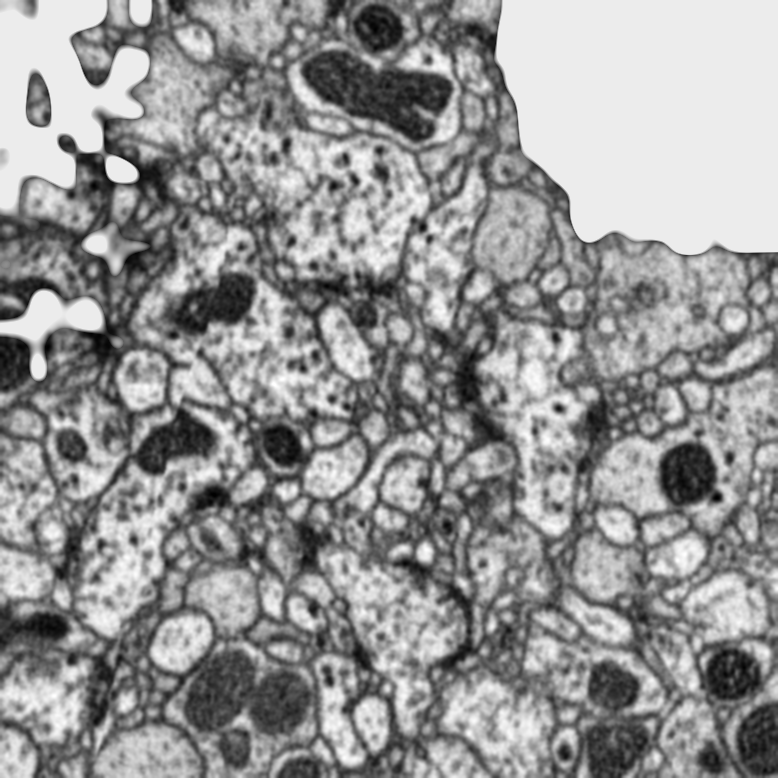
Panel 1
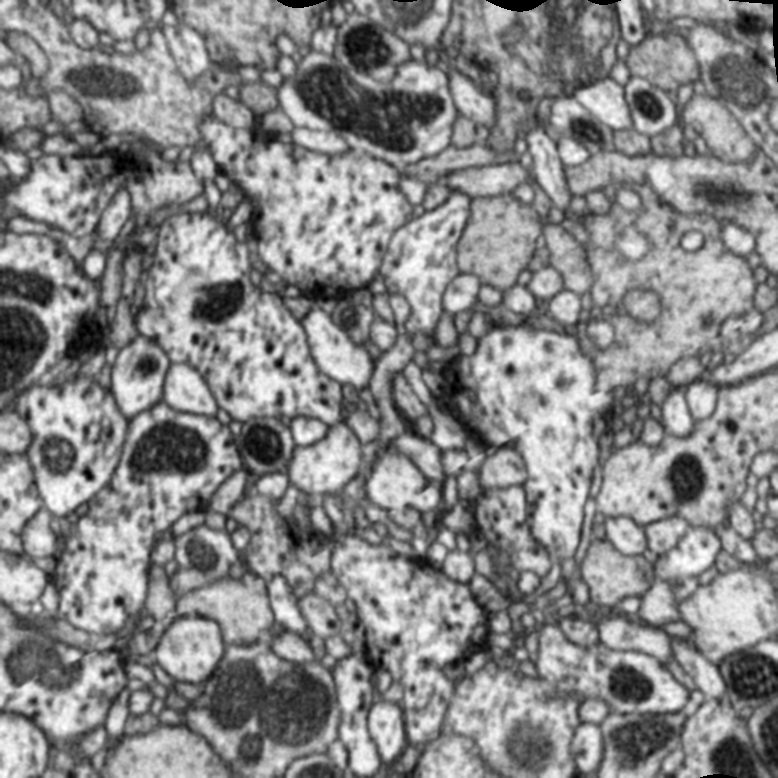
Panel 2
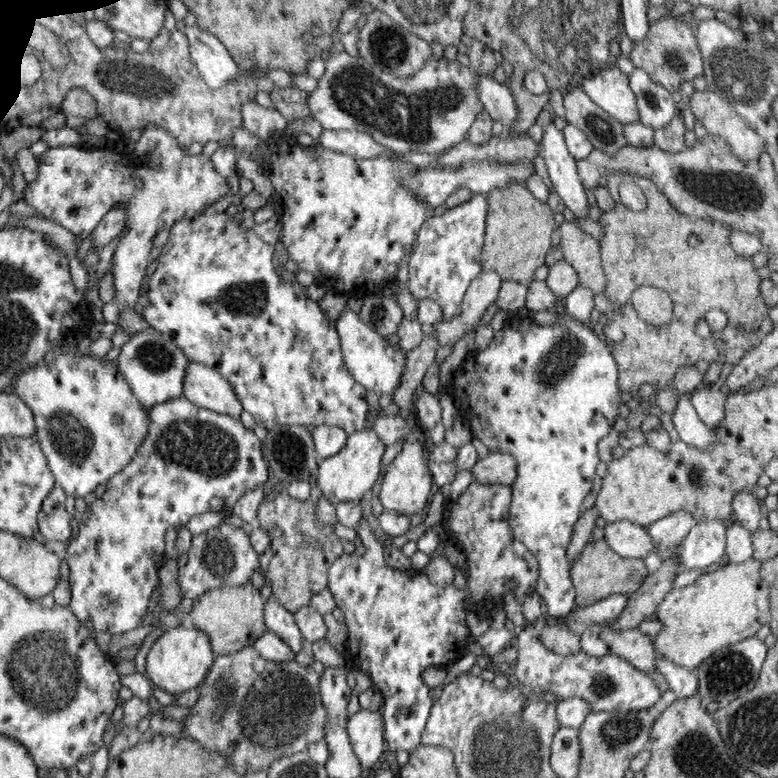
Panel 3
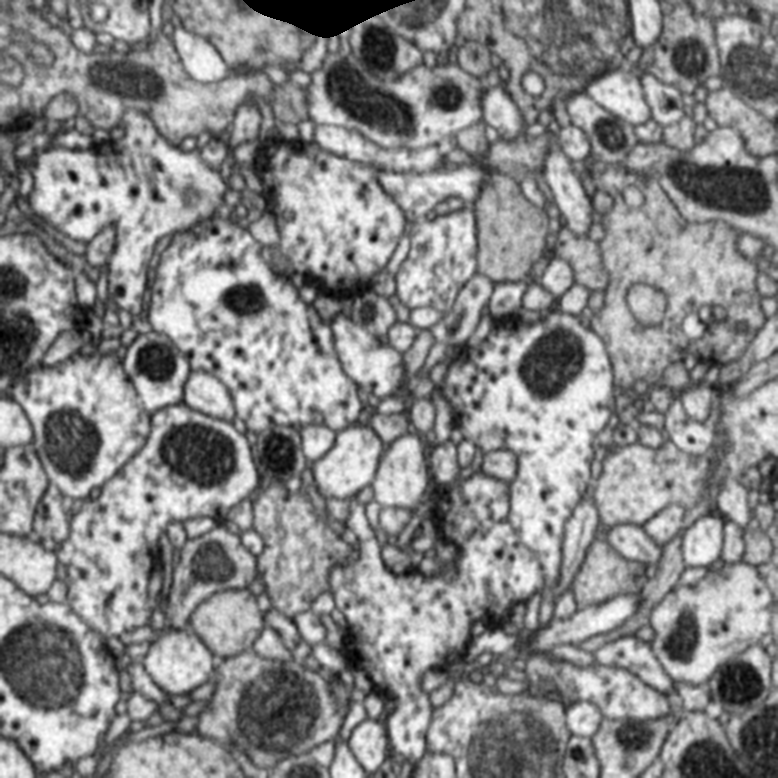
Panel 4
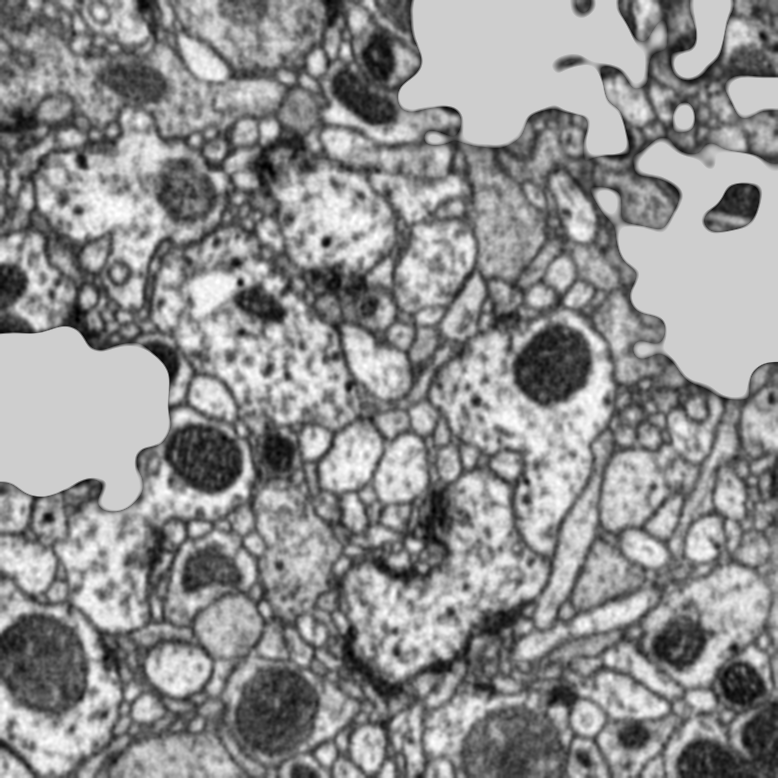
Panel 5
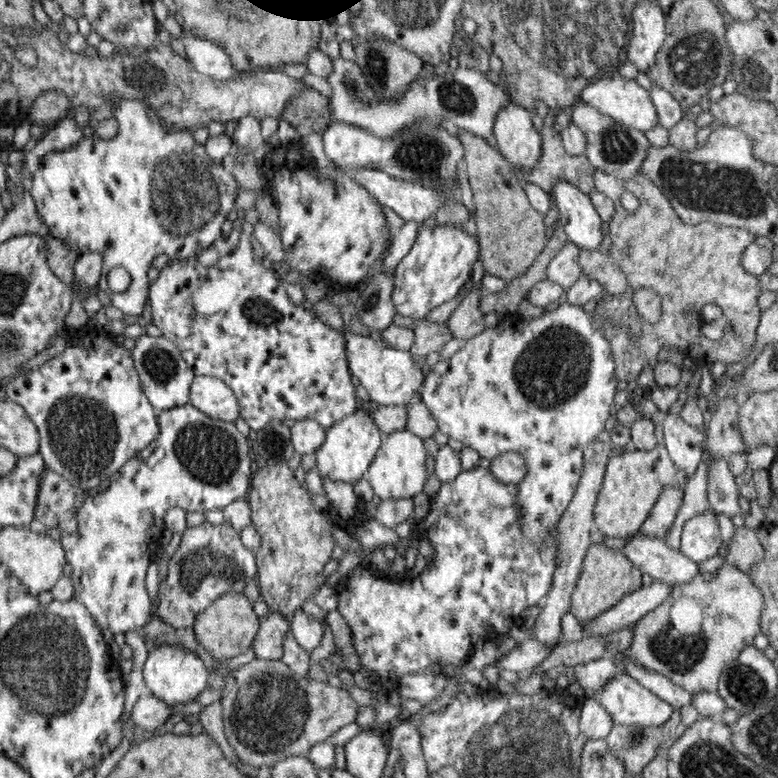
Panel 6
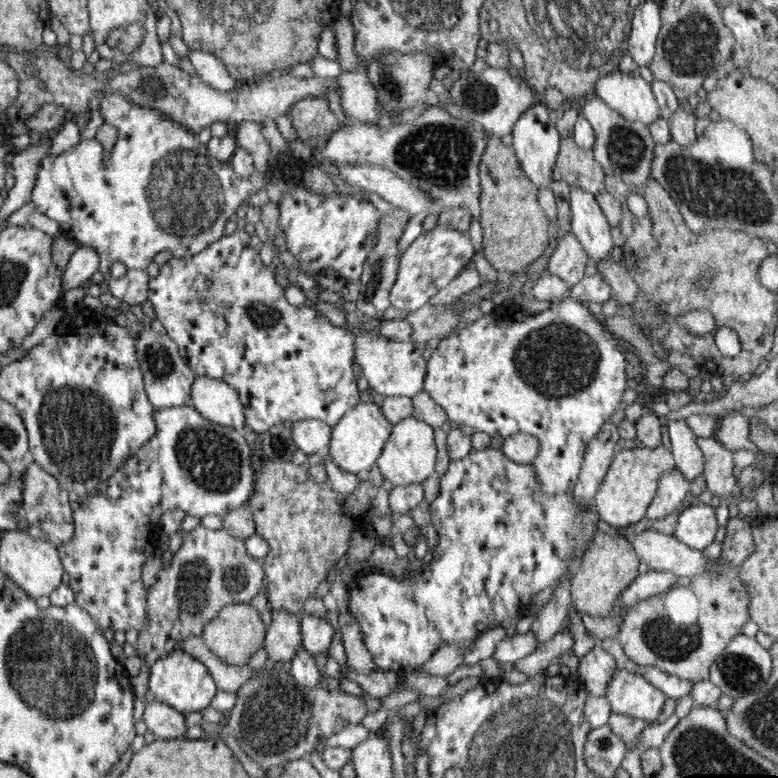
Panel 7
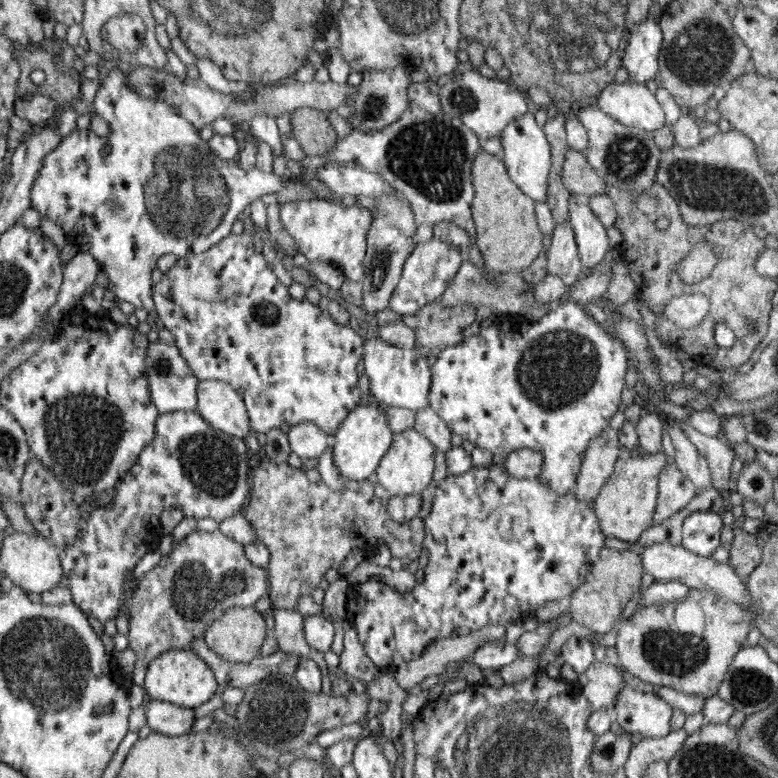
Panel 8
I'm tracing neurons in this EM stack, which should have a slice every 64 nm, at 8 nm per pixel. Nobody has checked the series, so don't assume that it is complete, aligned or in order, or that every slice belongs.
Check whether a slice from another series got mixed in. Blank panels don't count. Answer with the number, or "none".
none

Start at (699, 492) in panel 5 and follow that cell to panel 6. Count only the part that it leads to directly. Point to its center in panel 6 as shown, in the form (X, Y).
(724, 437)

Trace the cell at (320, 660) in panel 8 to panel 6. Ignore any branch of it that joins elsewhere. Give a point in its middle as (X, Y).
(274, 628)

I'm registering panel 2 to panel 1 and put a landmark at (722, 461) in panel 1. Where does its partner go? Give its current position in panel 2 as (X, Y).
(718, 468)

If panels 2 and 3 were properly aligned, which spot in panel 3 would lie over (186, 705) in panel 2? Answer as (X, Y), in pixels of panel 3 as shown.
(172, 712)

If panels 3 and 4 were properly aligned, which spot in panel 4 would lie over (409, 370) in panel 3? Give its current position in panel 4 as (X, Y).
(401, 371)

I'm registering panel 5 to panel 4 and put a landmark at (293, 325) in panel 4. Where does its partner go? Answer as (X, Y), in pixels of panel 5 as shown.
(293, 325)

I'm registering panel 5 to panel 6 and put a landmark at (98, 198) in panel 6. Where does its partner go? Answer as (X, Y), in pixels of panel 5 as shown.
(98, 195)

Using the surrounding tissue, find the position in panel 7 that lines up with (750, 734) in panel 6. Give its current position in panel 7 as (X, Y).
(740, 718)

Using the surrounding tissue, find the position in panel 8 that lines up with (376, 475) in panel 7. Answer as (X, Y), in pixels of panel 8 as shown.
(373, 487)

